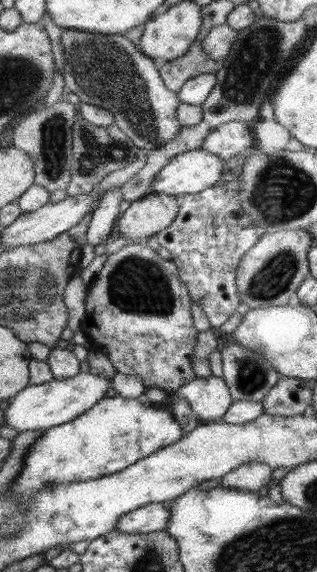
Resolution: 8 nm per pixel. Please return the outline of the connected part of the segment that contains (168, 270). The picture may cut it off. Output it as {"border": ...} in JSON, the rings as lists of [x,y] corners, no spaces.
{"border":[[[143,242],[129,243],[129,245],[120,248],[118,252],[107,256],[107,260],[105,261],[103,268],[88,284],[85,302],[85,315],[86,318],[82,323],[82,330],[91,341],[92,349],[102,352],[102,354],[108,356],[110,362],[112,362],[118,373],[130,376],[138,375],[142,379],[146,388],[160,388],[162,390],[166,390],[169,394],[177,391],[181,386],[184,386],[187,382],[194,380],[194,377],[196,377],[193,371],[193,352],[199,330],[194,328],[193,325],[191,299],[189,298],[188,290],[186,285],[180,280],[177,266],[170,259],[166,260],[160,257],[157,251],[152,249],[150,245]]]}

